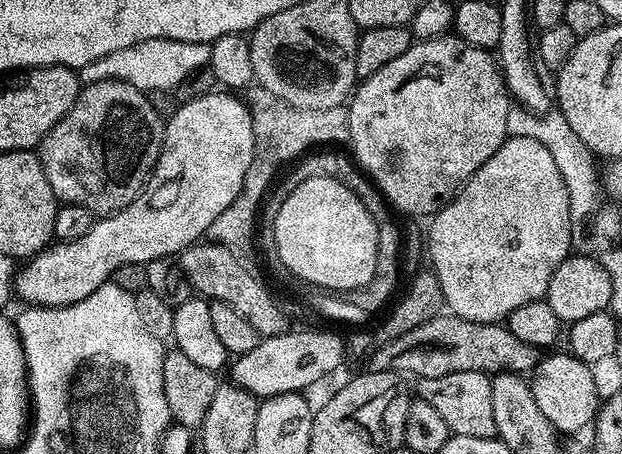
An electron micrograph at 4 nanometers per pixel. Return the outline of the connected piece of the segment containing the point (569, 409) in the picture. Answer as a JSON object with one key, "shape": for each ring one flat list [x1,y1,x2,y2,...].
{"shape":[[562,350,558,356,546,355,533,369,531,387,535,398,535,406,539,406,539,410,543,412,543,418,547,418,547,422,551,422,551,426,557,429,558,433,581,432,584,428,586,431,596,420,599,396,597,400,597,380,593,377,593,372,594,369,590,365,585,364,579,358,575,358,565,350]]}

